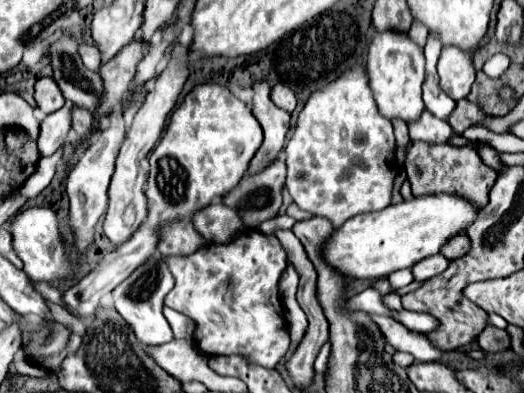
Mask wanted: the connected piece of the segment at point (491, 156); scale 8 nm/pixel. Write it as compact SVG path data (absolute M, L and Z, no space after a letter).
M481 144L479 148L477 148L477 152L479 152L479 156L481 156L481 160L487 164L487 166L491 166L491 168L495 168L497 172L503 168L503 164L499 162L499 154L491 148L491 146L485 146L485 144Z

